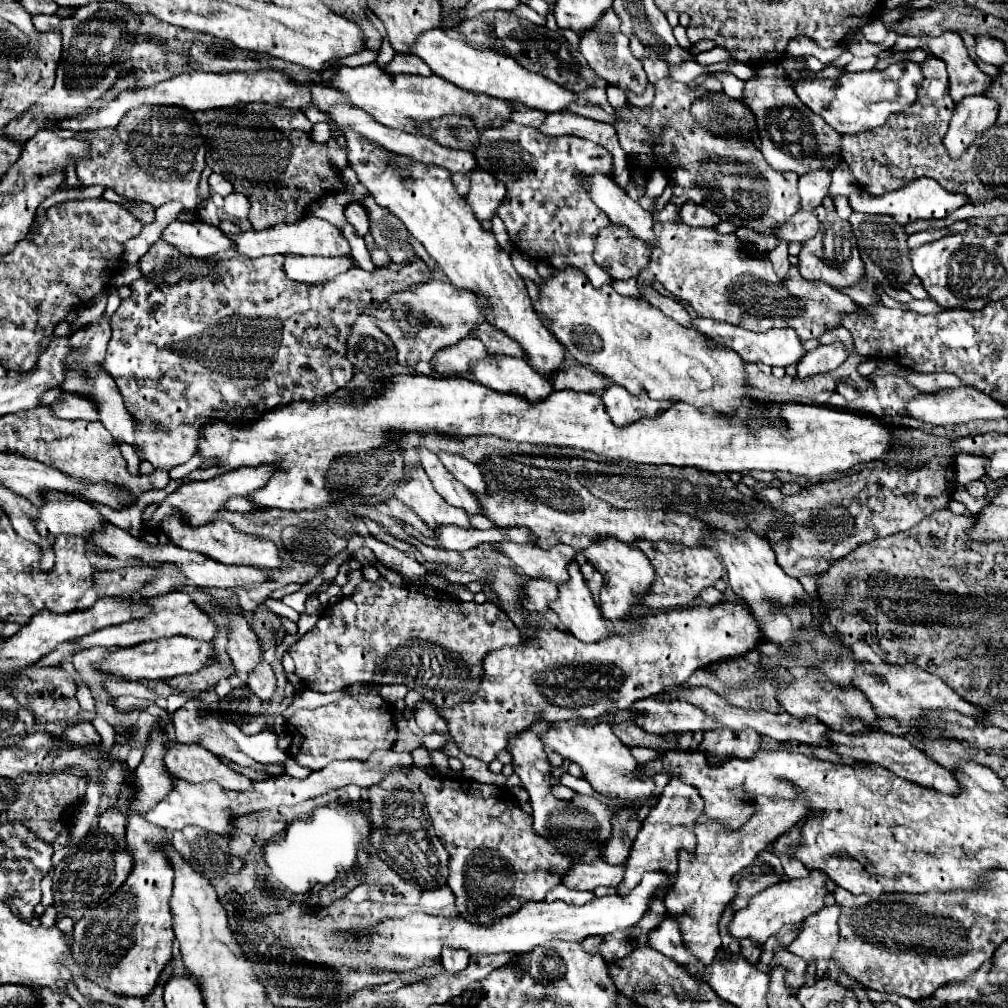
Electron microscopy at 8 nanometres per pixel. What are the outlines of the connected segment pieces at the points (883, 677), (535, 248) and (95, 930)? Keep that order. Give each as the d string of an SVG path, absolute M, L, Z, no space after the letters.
M859 662L853 684L865 694L865 698L871 702L877 716L893 716L901 722L907 722L909 718L921 720L929 710L953 708L955 712L961 712L965 716L981 718L981 710L977 706L973 706L971 702L957 696L941 678L937 678L935 674L923 670L915 664L899 666L899 664Z
M507 122L503 128L497 130L481 130L481 146L473 152L477 166L491 172L497 180L505 180L507 194L497 210L499 218L505 224L505 230L513 242L513 246L523 252L527 258L543 262L543 256L549 260L553 268L565 268L573 266L581 270L593 286L611 284L613 280L593 262L593 248L597 232L609 224L609 218L605 212L601 212L593 200L589 198L587 190L579 184L575 174L591 174L595 170L613 172L611 156L603 146L597 146L589 140L577 138L577 136L561 136L561 138L549 138L541 134L539 130L533 130L529 126L519 126L515 122Z
M155 736L145 750L143 762L135 770L135 800L131 802L127 838L125 838L127 846L133 854L133 860L135 860L133 872L129 874L127 882L117 890L117 894L113 894L107 902L97 906L93 912L87 912L75 924L73 934L71 934L73 948L77 948L75 960L81 968L81 974L85 978L93 980L95 984L99 984L101 988L115 992L117 996L125 996L125 998L147 998L153 992L153 988L159 980L159 974L165 970L165 966L169 964L169 960L173 956L171 948L173 948L175 934L171 928L173 916L171 916L171 908L169 908L169 898L171 898L171 888L173 888L173 868L169 866L169 862L161 850L163 842L167 842L167 834L163 828L153 826L143 818L143 812L151 810L171 790L173 778L163 766L163 756L165 756L165 744L159 740L159 736Z

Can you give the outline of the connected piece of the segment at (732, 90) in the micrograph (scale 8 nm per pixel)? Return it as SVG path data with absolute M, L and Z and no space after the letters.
M717 71L713 74L708 74L709 76L719 80L723 84L723 90L728 96L740 99L743 95L743 88L746 81L740 80L733 74L725 71Z

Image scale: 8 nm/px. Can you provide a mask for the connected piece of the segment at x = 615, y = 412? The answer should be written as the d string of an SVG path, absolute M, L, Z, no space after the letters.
M611 384L609 388L605 388L601 398L615 426L627 426L643 416L657 416L663 410L663 402L645 400L645 396L637 398L617 384Z

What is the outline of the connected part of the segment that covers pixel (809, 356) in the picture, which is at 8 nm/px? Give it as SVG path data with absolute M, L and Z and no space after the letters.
M839 342L827 344L827 346L817 346L815 350L809 350L805 354L805 358L801 358L799 368L797 368L797 376L805 378L805 376L835 370L837 366L841 366L847 360L847 356L849 356L847 348Z

